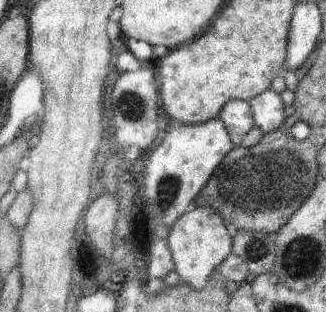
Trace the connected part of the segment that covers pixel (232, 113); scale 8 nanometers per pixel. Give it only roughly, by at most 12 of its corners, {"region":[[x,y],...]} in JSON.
{"region":[[229,100],[218,117],[234,145],[254,126],[250,105]]}

